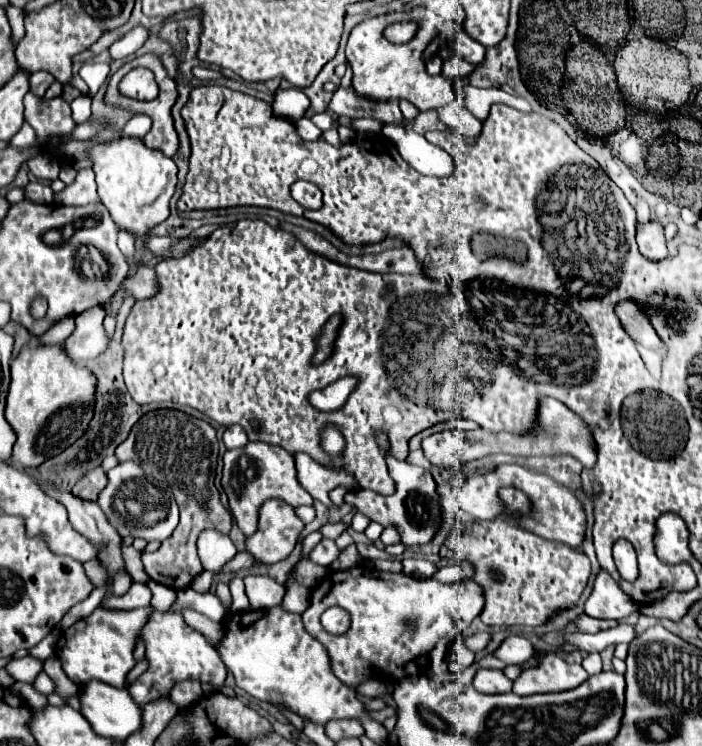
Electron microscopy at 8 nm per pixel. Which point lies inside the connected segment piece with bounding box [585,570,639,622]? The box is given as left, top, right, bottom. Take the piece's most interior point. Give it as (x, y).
(608, 602)

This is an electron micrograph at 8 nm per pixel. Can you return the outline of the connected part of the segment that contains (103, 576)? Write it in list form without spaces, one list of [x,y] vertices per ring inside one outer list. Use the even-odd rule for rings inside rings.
[[[89,560],[89,562],[85,562],[83,566],[85,566],[85,572],[87,572],[89,580],[91,580],[95,586],[103,586],[103,584],[107,582],[109,576],[107,576],[107,572],[103,572],[101,562],[97,562],[97,560]]]

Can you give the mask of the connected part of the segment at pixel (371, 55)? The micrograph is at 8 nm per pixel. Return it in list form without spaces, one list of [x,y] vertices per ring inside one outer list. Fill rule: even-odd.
[[[419,6],[409,12],[389,12],[389,14],[359,22],[351,30],[349,42],[345,48],[347,62],[353,70],[353,88],[367,98],[405,98],[409,102],[415,102],[419,110],[431,110],[431,108],[439,108],[447,104],[449,98],[453,98],[449,80],[437,80],[429,76],[425,70],[425,60],[423,60],[423,50],[435,40],[439,40],[439,34],[443,34],[441,28],[445,28],[445,20],[433,14],[427,6]],[[401,20],[417,20],[421,24],[421,30],[411,42],[397,46],[385,40],[383,30],[385,26],[393,22],[401,22]]]

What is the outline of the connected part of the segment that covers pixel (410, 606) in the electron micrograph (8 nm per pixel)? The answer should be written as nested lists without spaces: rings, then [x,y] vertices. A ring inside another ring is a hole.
[[[353,566],[349,570],[331,572],[319,582],[311,592],[311,606],[303,614],[303,626],[325,646],[333,674],[343,684],[357,686],[367,680],[365,676],[371,670],[389,674],[395,680],[407,676],[407,668],[429,654],[439,640],[453,642],[463,634],[483,612],[483,606],[485,592],[473,578],[443,584],[435,578],[417,580],[407,574],[381,572],[371,566]],[[331,606],[339,606],[351,616],[351,626],[343,636],[325,632],[319,622],[319,616]],[[429,618],[443,618],[443,622],[431,622]],[[405,620],[413,620],[413,628],[405,626]]]

